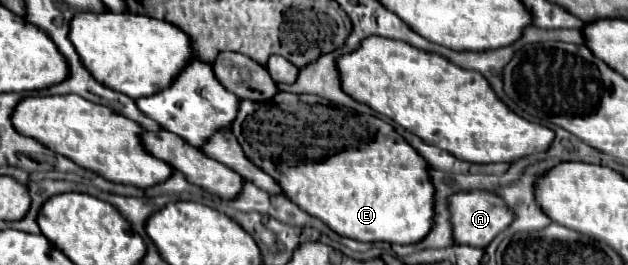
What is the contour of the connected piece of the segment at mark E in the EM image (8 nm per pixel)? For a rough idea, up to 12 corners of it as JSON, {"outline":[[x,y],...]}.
{"outline":[[318,95],[242,101],[232,133],[334,233],[434,227],[424,157]]}

